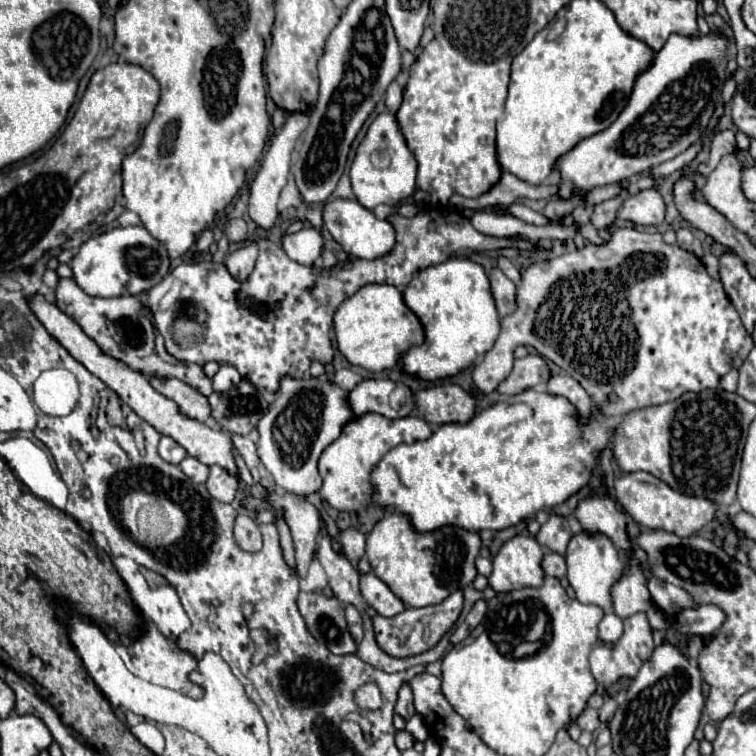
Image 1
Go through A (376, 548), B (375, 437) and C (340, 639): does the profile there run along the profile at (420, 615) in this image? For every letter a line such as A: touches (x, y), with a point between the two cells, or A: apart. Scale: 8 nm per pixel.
A: touches (435, 603)
B: apart
C: apart

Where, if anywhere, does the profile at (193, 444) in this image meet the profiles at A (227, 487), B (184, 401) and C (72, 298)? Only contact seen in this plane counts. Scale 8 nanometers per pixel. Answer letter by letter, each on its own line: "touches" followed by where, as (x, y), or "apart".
A: touches (224, 469)
B: touches (175, 403)
C: touches (98, 345)

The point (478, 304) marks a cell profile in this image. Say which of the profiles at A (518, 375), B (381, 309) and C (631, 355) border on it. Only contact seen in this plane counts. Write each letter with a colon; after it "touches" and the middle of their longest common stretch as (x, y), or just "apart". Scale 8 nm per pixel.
A: apart
B: touches (420, 323)
C: touches (492, 346)

